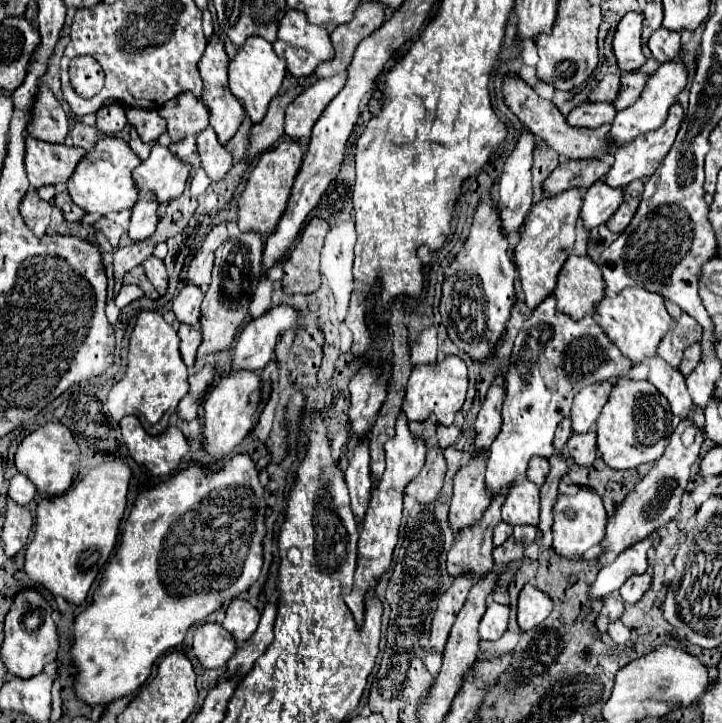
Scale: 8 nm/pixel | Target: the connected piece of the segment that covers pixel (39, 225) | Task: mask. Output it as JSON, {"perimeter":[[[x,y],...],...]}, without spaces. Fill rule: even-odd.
{"perimeter":[[[29,189],[25,197],[21,199],[19,211],[21,211],[23,221],[29,225],[29,229],[33,229],[37,237],[45,235],[47,225],[49,225],[49,215],[51,215],[51,203],[43,201],[35,189]]]}

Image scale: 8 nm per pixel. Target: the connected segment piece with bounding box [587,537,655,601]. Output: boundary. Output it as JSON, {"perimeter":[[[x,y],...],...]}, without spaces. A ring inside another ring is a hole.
{"perimeter":[[[651,537],[643,539],[641,543],[625,549],[621,555],[617,555],[611,563],[607,563],[603,569],[599,569],[595,581],[591,583],[587,597],[591,601],[605,599],[605,595],[617,591],[631,575],[645,573],[647,571],[647,551],[653,547],[655,541]]]}

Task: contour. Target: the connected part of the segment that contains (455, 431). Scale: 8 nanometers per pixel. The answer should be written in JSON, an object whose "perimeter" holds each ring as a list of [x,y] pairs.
{"perimeter":[[[449,425],[449,427],[437,427],[437,439],[439,439],[439,447],[445,449],[449,445],[453,445],[461,435],[461,429],[455,427],[455,425]]]}

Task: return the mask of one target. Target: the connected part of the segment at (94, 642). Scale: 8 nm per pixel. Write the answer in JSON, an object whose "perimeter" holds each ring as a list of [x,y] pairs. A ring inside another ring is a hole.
{"perimeter":[[[245,453],[233,455],[225,463],[225,467],[221,471],[207,471],[207,469],[203,469],[199,465],[189,465],[183,471],[179,471],[177,475],[173,475],[169,481],[139,493],[139,497],[137,497],[137,501],[135,501],[135,505],[131,509],[131,515],[125,521],[121,545],[115,551],[113,559],[109,561],[109,565],[105,569],[105,575],[101,579],[101,583],[99,583],[99,589],[93,593],[93,603],[75,617],[75,625],[73,625],[75,637],[73,637],[73,647],[71,647],[71,661],[75,665],[75,693],[83,703],[91,705],[91,707],[93,705],[103,705],[103,703],[111,703],[115,699],[121,699],[121,697],[131,695],[133,691],[137,691],[147,681],[147,677],[151,675],[153,663],[163,653],[177,647],[183,641],[187,629],[193,623],[199,625],[213,611],[221,609],[225,603],[229,603],[235,597],[239,597],[241,593],[245,593],[257,581],[257,577],[261,573],[261,565],[263,565],[263,547],[261,547],[261,543],[263,543],[263,535],[265,535],[265,509],[267,509],[267,503],[265,503],[263,495],[265,495],[265,489],[259,483],[259,473],[255,469],[255,463]]]}

